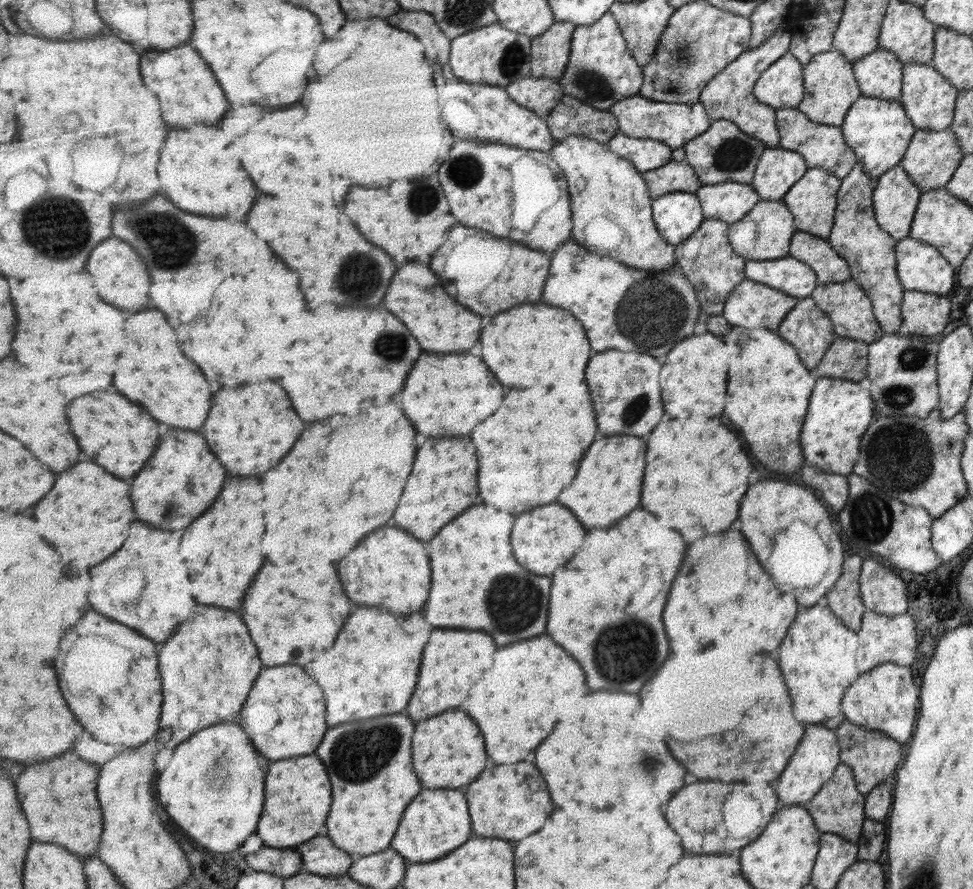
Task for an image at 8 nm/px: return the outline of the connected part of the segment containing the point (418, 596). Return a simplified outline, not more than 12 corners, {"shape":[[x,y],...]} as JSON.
{"shape":[[369,534],[339,564],[351,600],[417,612],[431,590],[425,544]]}

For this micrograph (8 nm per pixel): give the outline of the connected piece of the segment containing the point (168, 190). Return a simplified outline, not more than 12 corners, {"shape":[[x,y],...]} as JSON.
{"shape":[[217,126],[169,132],[163,192],[183,210],[249,214],[257,188]]}

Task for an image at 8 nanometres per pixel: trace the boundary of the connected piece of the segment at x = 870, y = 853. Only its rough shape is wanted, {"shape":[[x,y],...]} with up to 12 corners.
{"shape":[[864,818],[857,861],[876,862],[886,845],[886,825]]}

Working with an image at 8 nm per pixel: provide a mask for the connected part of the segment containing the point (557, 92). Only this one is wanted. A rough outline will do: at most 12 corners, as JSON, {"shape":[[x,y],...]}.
{"shape":[[547,77],[521,78],[506,89],[519,105],[548,117],[566,95]]}

